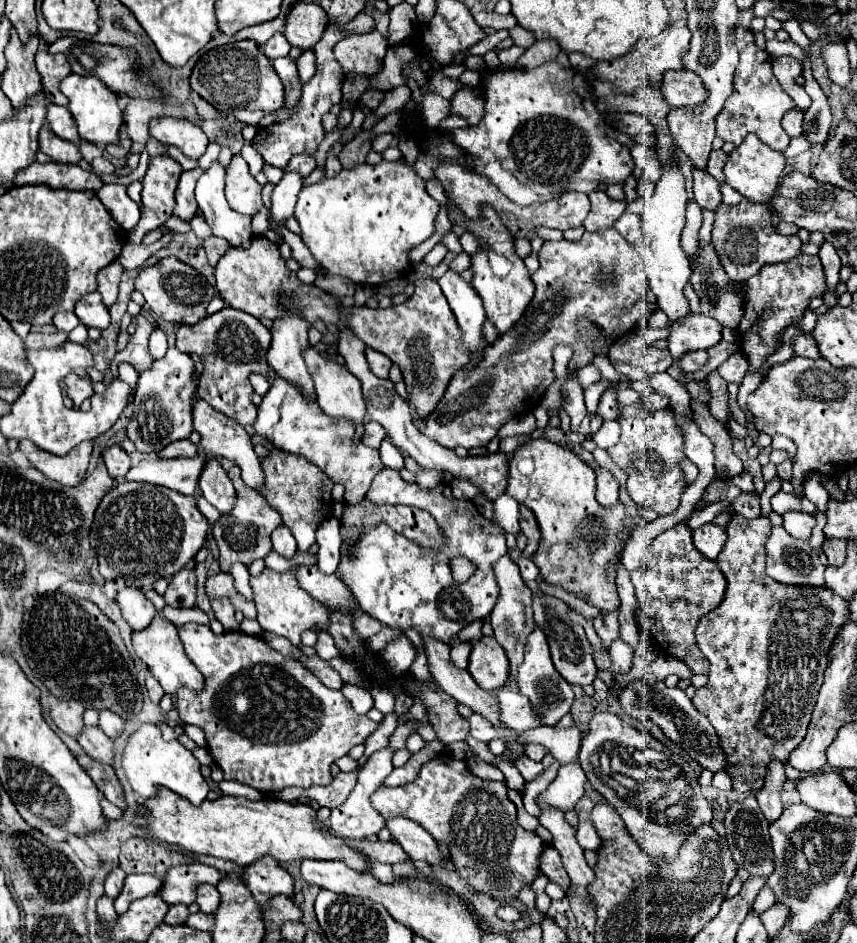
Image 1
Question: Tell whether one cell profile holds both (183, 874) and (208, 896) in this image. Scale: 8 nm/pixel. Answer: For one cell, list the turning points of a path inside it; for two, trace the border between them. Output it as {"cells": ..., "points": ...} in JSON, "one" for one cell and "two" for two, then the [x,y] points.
{"cells":"two","points":[[195,902],[196,889],[198,888],[198,885],[210,884],[217,886]]}

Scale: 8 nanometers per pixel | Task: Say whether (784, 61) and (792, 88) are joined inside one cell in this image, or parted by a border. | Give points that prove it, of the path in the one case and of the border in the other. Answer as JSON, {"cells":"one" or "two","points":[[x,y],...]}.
{"cells":"one","points":[[787,75]]}

